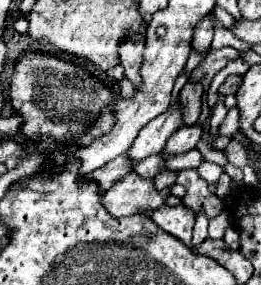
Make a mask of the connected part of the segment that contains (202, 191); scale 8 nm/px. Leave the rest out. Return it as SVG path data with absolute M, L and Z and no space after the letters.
M196 169L180 171L176 183L186 187L186 195L182 197L182 205L188 207L190 211L194 211L196 215L204 213L208 219L214 219L224 209L222 199L218 199L214 193L210 193L208 183L196 173Z

